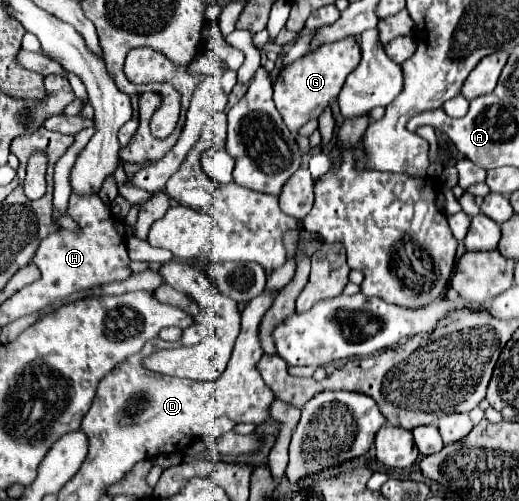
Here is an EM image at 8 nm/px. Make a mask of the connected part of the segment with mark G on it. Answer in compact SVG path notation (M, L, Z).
M350 37L340 39L338 43L326 43L326 47L318 47L314 55L300 57L282 69L278 81L274 83L274 103L292 133L296 133L310 119L318 119L320 113L338 97L346 77L356 69L358 59L360 47L356 37Z

